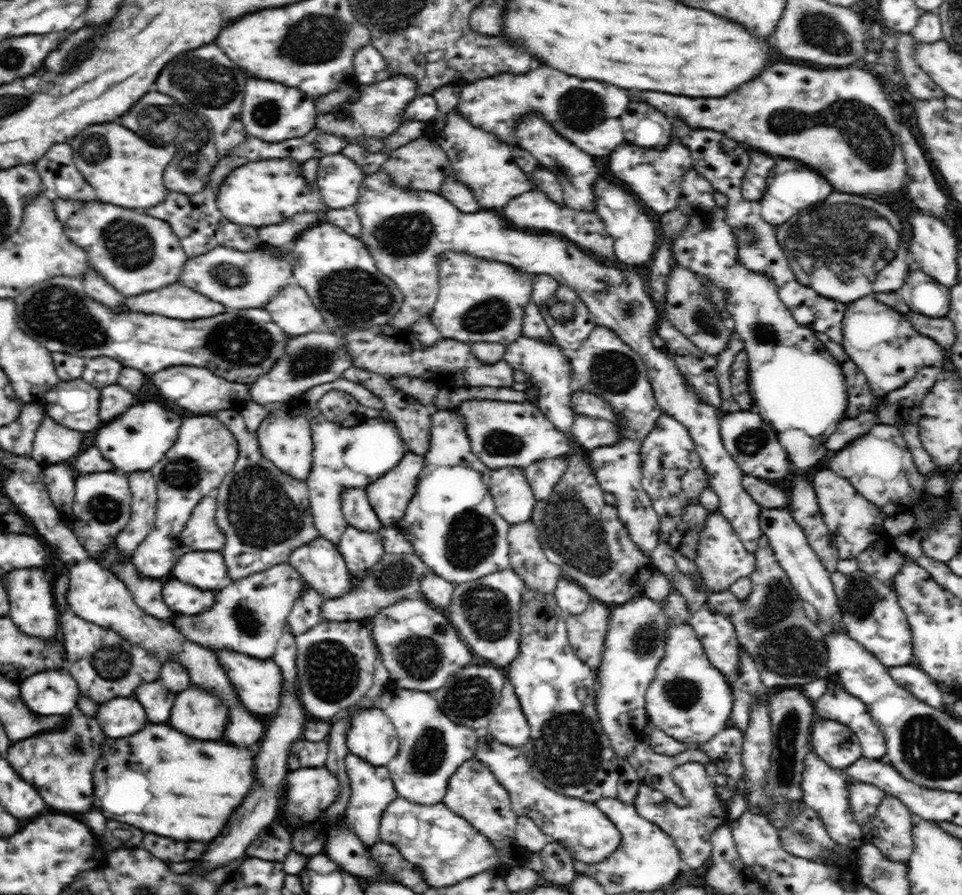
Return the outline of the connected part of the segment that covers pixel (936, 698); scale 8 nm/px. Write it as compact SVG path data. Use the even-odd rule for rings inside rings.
M915 663L889 667L889 672L902 688L909 690L918 700L938 710L944 709L944 697L936 685L937 681L932 680L930 675Z

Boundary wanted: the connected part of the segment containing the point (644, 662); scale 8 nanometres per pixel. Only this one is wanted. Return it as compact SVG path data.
M673 591L667 593L662 601L655 601L645 593L631 597L624 604L616 605L611 609L609 628L605 636L605 649L603 650L601 667L596 677L601 685L600 694L597 697L598 716L601 717L601 727L622 759L627 759L628 753L635 747L638 740L644 734L648 716L645 709L646 690L657 675L658 665L665 658L666 644L668 643L669 631L674 626L688 623L691 617L688 602L682 594Z

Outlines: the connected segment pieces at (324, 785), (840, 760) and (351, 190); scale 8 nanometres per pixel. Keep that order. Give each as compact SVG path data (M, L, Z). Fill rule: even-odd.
M300 768L300 770L289 772L286 780L288 780L284 786L286 794L284 794L279 814L286 812L290 820L296 820L296 818L310 820L310 822L318 820L323 814L322 810L326 811L341 794L338 778L328 768Z
M820 719L814 724L811 748L832 768L845 770L861 759L862 747L852 729L838 721Z
M340 152L319 159L315 178L324 203L330 209L336 209L357 204L365 177L362 167Z

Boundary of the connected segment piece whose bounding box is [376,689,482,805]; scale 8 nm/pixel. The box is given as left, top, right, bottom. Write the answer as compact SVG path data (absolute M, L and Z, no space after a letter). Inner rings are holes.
M406 689L383 691L376 706L382 708L392 721L400 741L398 754L386 764L398 798L424 805L443 803L450 777L463 762L475 756L482 732L454 724L442 713L438 701L426 692Z

